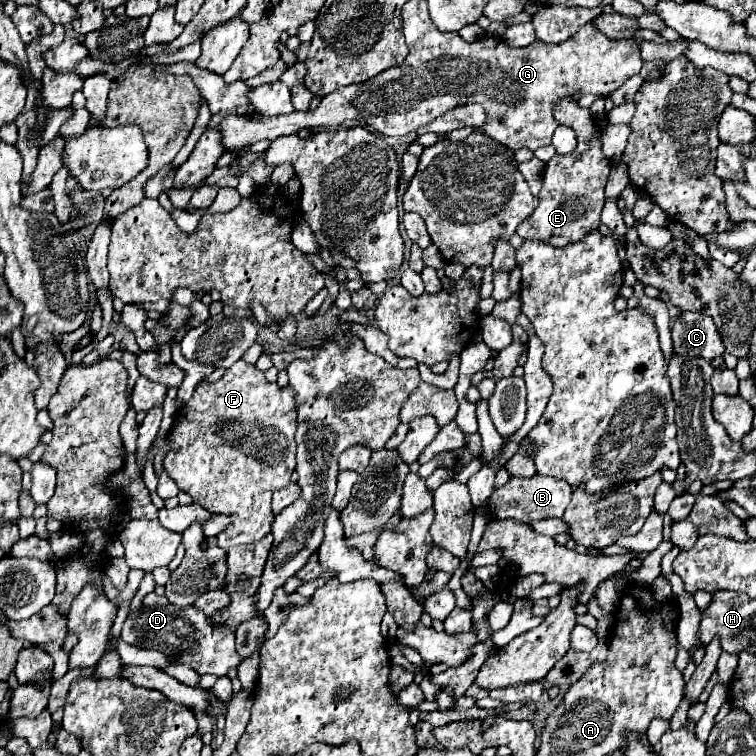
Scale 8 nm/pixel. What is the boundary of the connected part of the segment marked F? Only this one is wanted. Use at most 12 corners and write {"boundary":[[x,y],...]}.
{"boundary":[[239,360],[175,410],[163,468],[227,514],[271,532],[297,464],[293,388]]}

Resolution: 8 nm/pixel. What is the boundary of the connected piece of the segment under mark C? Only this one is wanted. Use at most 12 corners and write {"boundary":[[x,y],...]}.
{"boundary":[[681,312],[671,328],[683,358],[725,352],[713,318]]}

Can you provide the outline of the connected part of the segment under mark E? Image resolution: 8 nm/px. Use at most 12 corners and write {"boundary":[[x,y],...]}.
{"boundary":[[589,108],[553,116],[577,148],[545,164],[539,206],[517,234],[553,246],[601,224],[613,162]]}

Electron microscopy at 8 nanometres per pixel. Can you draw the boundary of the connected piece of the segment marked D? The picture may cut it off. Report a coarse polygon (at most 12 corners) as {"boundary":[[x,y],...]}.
{"boundary":[[147,594],[121,640],[199,674],[239,666],[235,630],[193,604]]}

